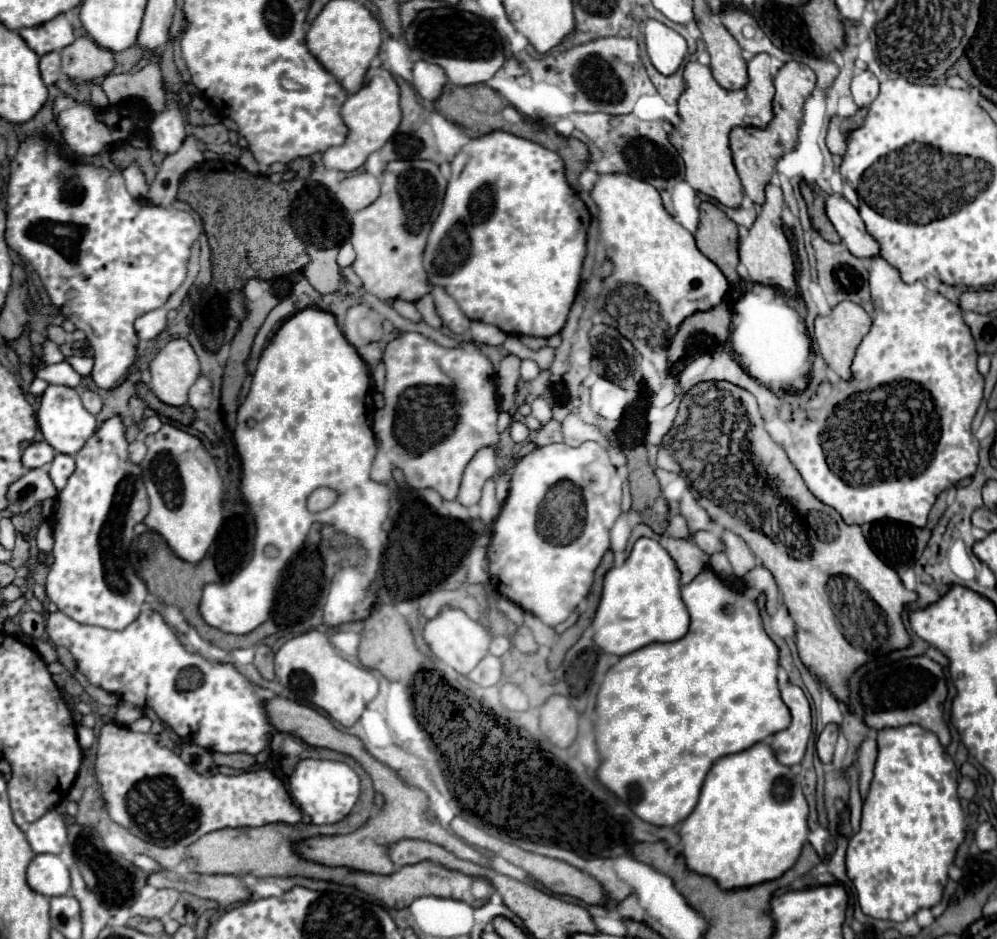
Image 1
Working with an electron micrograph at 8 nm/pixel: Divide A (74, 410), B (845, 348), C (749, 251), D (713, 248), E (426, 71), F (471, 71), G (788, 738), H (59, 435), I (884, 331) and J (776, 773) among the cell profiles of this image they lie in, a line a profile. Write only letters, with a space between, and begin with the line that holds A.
A H
B
C
D
E
F
G
I
J

